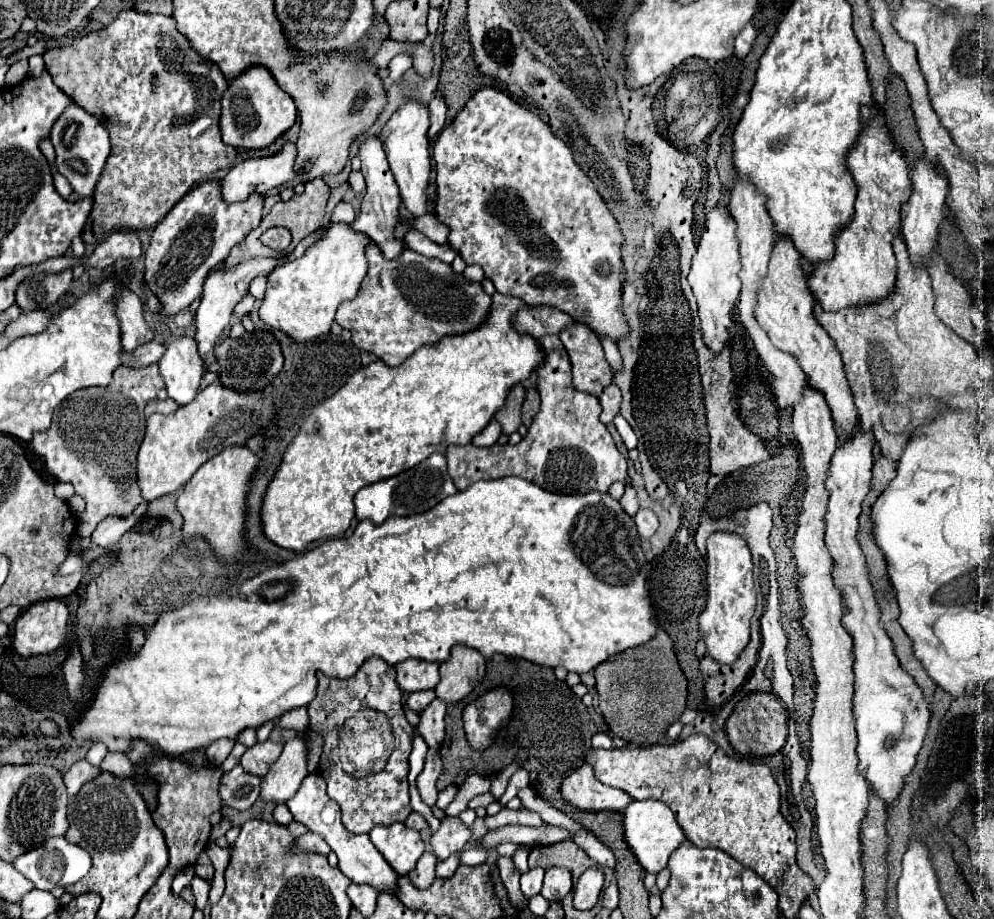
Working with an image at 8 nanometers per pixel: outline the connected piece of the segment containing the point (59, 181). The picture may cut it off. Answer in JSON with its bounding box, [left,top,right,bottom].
[53,173,73,197]

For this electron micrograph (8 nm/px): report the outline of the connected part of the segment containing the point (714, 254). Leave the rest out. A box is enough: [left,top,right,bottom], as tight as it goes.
[687,205,741,353]

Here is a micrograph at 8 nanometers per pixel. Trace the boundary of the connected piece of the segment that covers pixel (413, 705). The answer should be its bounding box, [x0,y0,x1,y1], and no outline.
[407,689,433,713]

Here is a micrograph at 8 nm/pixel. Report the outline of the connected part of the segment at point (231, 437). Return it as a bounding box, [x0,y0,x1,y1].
[137,381,275,501]

